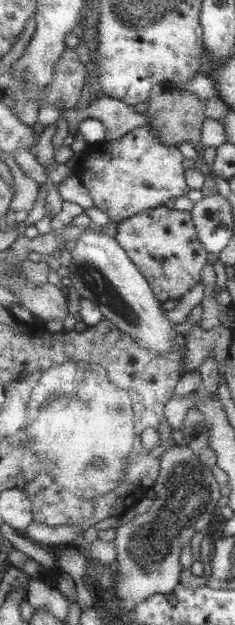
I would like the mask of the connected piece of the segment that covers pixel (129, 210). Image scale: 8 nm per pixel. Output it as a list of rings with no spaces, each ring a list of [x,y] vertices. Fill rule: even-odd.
[[[146,125],[132,130],[118,142],[87,145],[76,159],[74,169],[89,189],[95,206],[105,211],[111,217],[112,226],[117,228],[144,210],[170,206],[174,199],[190,193],[184,179],[184,159],[178,145],[164,145],[160,136]]]

